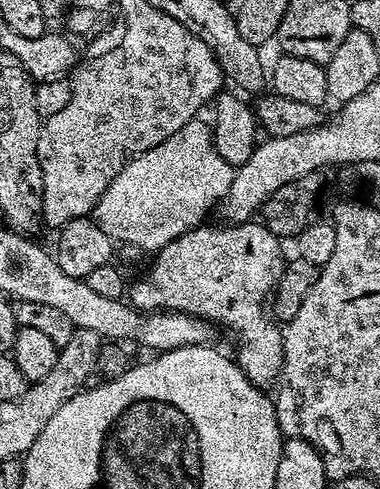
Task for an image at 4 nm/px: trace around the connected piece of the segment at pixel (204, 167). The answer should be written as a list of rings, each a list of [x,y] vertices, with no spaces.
[[[201,120],[188,122],[183,124],[183,128],[179,128],[179,132],[175,132],[175,136],[167,136],[163,144],[155,144],[155,148],[132,158],[121,169],[119,176],[111,180],[111,184],[97,201],[92,217],[114,243],[126,242],[129,246],[156,252],[171,244],[171,240],[183,236],[183,232],[195,229],[208,219],[205,217],[208,216],[209,209],[216,202],[218,205],[231,188],[234,169],[235,167],[227,164],[227,160],[223,160],[223,156],[219,156],[219,152],[215,150],[212,129],[206,123],[204,126]]]

